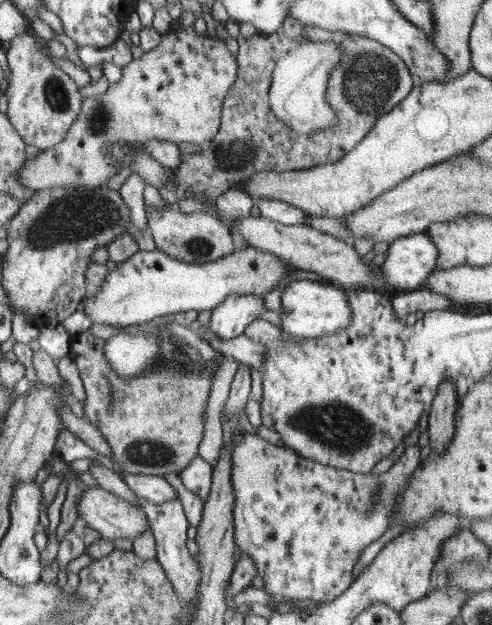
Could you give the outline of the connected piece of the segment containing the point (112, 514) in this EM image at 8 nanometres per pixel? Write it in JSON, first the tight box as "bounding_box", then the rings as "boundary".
{"bounding_box":[77,486,152,541],"boundary":[[[86,486],[86,489],[83,490],[81,499],[77,502],[77,513],[83,521],[87,522],[87,526],[95,529],[104,539],[110,541],[115,541],[115,539],[134,541],[141,533],[152,530],[142,508],[137,509],[135,505],[131,505],[124,498],[117,497],[115,493],[102,490],[96,486]]]}

